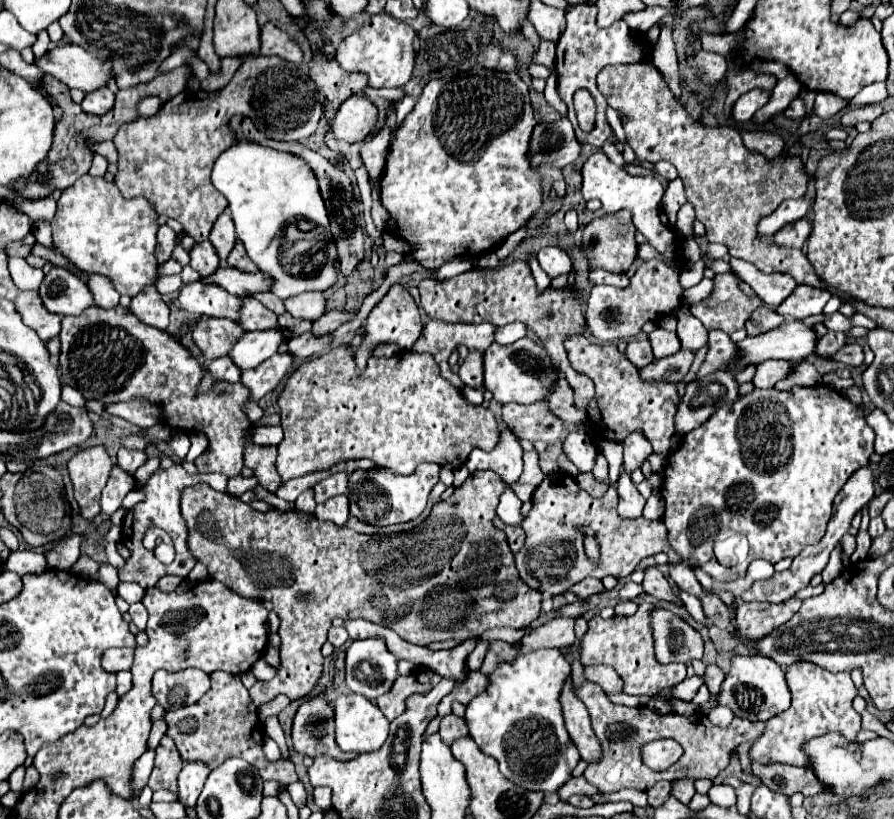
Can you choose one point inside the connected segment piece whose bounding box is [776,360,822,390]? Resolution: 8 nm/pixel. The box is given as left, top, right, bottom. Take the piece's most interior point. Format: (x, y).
(805, 374)

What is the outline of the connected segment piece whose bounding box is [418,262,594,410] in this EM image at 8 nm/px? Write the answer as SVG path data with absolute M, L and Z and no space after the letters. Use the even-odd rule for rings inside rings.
M512 262L504 268L496 270L470 270L452 280L422 280L418 284L420 290L420 306L434 320L444 322L464 322L464 324L482 324L492 322L496 326L504 326L510 322L524 322L528 330L532 330L548 354L558 362L560 372L568 380L574 390L574 400L580 410L586 410L586 402L594 396L594 384L584 374L578 374L570 368L568 354L564 350L562 340L568 334L584 332L584 306L582 298L578 298L578 290L552 290L546 288L544 294L536 292L536 282L532 278L532 270L526 262Z

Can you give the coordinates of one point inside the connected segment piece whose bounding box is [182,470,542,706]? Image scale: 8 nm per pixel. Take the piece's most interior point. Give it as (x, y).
(454, 576)

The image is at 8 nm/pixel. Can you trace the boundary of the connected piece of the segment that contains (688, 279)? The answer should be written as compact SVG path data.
M700 260L700 262L696 262L696 264L690 264L690 262L688 262L688 264L682 268L682 274L680 274L680 286L682 286L684 290L696 286L696 284L702 280L704 270L706 270L704 260Z

